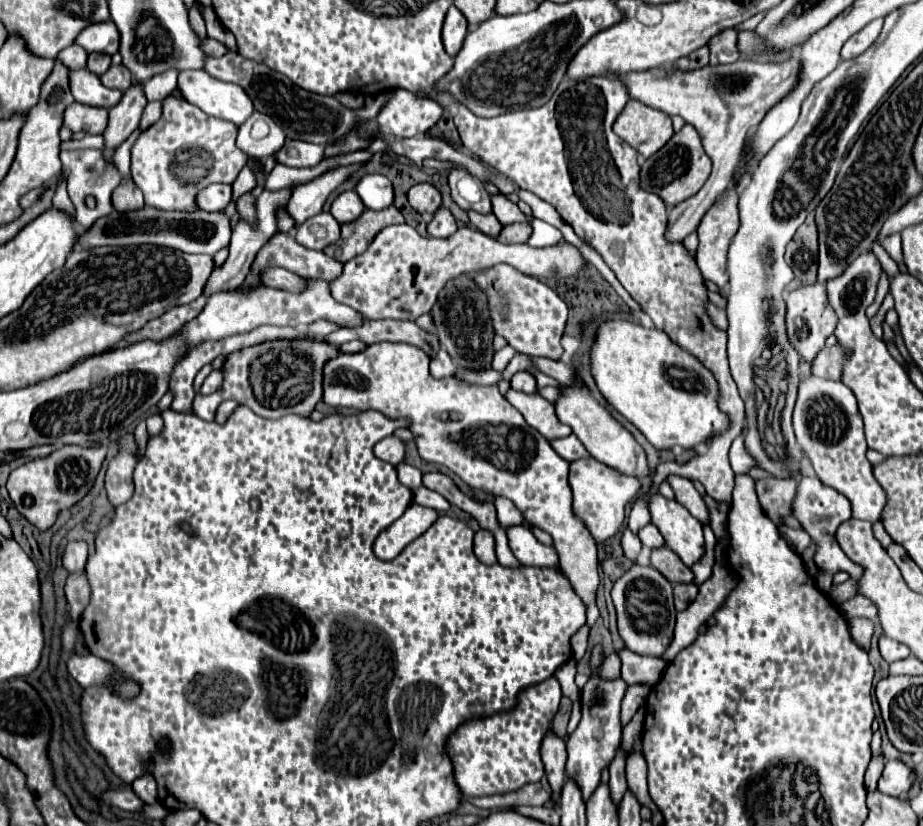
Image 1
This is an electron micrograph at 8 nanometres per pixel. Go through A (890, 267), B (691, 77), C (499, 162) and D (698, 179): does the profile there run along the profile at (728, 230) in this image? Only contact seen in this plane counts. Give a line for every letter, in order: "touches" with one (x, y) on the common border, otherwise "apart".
A: apart
B: touches (709, 207)
C: touches (698, 268)
D: apart

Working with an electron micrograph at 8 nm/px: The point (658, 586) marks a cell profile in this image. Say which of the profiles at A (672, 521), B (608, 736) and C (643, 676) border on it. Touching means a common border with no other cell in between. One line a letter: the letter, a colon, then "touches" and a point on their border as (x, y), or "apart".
A: apart
B: apart
C: touches (641, 654)

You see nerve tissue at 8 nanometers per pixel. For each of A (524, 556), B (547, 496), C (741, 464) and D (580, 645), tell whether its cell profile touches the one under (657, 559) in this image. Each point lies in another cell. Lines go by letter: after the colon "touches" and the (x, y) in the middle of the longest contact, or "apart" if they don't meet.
A: apart
B: apart
C: apart
D: apart

